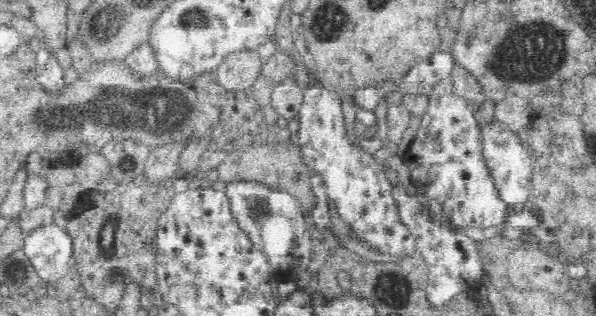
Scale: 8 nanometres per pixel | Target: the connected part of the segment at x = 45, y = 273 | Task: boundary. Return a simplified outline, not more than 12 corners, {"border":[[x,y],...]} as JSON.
{"border":[[55,223],[25,234],[20,258],[45,285],[71,263],[71,238]]}

